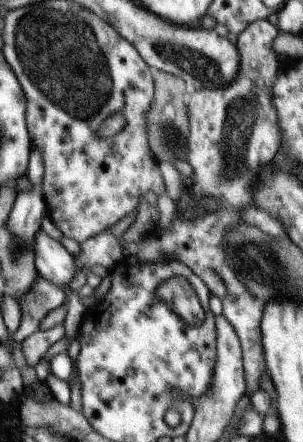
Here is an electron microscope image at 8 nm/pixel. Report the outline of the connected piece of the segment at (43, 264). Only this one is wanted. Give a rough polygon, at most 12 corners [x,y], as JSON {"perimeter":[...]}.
{"perimeter":[[40,229],[34,238],[39,275],[61,287],[76,274],[74,257]]}

